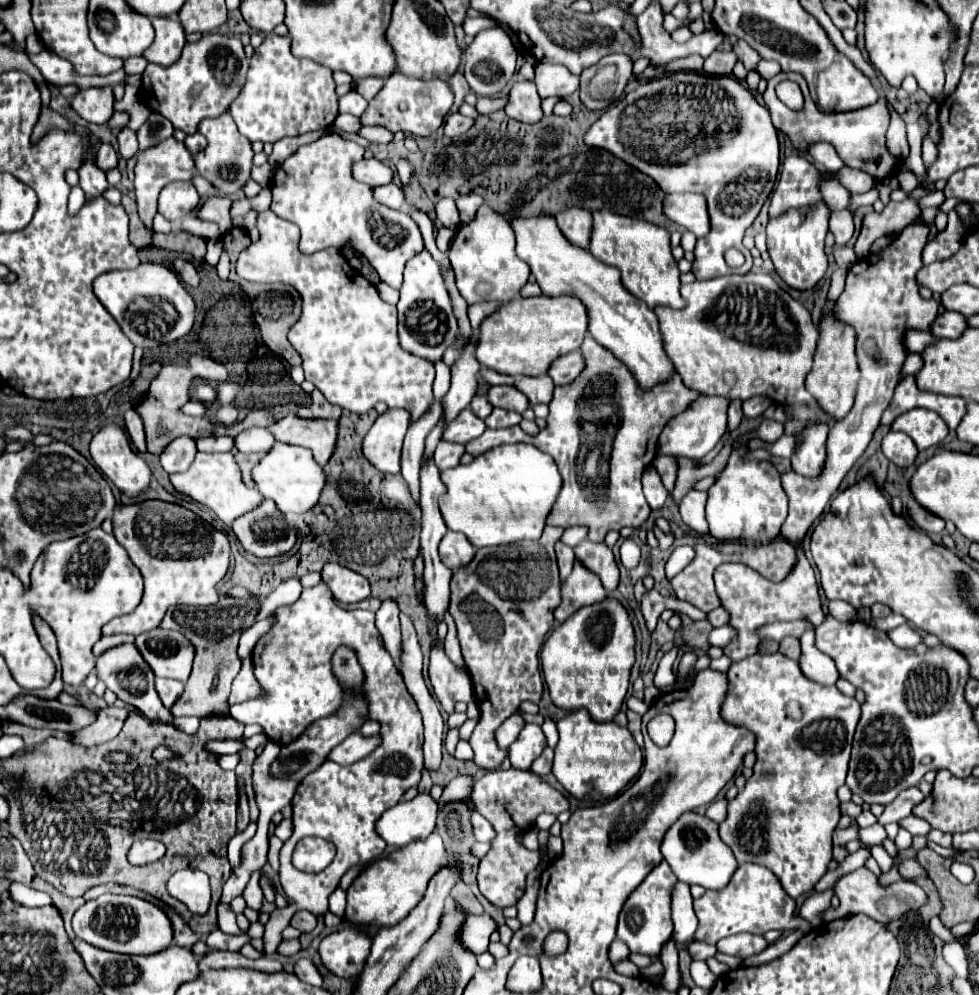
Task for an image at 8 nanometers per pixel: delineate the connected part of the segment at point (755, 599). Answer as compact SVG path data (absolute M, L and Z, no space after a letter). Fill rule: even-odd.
M798 547L798 551L800 551L800 559L798 559L796 567L792 569L792 575L788 575L788 579L784 579L780 583L772 583L772 581L764 579L762 575L756 575L754 569L750 569L746 565L740 565L740 563L726 563L726 565L720 565L716 569L716 573L714 573L716 591L718 591L720 599L722 599L722 607L730 611L730 625L738 629L738 637L724 647L724 655L728 655L734 661L740 661L740 659L746 659L748 655L754 655L756 649L758 649L758 643L762 641L756 635L756 629L766 625L766 623L772 623L774 619L807 619L809 621L823 622L825 614L822 611L822 607L820 607L820 597L818 597L818 585L816 585L816 579L814 579L814 569L808 563L808 559L804 557L800 547Z

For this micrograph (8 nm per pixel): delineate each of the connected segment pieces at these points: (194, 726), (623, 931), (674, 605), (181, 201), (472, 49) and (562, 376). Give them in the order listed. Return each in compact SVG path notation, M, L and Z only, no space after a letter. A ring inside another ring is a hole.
M182 717L182 719L176 719L174 725L176 725L180 731L192 735L192 733L198 731L198 721L200 721L200 719L196 719L196 717Z
M662 861L640 887L634 889L634 893L626 899L620 921L618 921L618 939L622 939L630 951L644 953L650 957L656 957L660 949L672 939L672 919L670 919L670 893L676 883L676 875L672 875L672 869L666 861Z
M652 589L652 591L648 591L648 595L642 597L642 605L640 605L640 611L644 615L644 621L646 621L646 627L648 627L650 633L656 629L656 621L658 621L660 613L664 609L671 609L675 612L686 614L692 621L706 621L708 619L708 615L694 605L674 599L674 597L660 595L660 593L656 593Z
M174 181L168 183L158 199L158 213L168 219L170 223L176 223L184 219L188 213L192 213L200 203L200 195L194 189L194 185Z
M498 27L480 31L464 51L464 77L466 77L468 85L474 89L474 93L494 95L494 93L502 91L504 85L508 83L508 79L512 77L512 73L516 69L516 57L518 57L518 51L506 31L502 31Z
M574 351L570 355L556 359L556 363L552 363L548 375L552 377L554 385L568 385L584 371L584 367L586 367L586 363L584 363L582 353Z

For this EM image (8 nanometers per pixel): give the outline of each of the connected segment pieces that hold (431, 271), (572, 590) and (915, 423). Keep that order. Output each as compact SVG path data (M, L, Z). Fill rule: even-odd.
M426 249L406 263L404 285L400 287L400 301L398 301L398 331L400 331L400 345L406 351L412 351L412 355L424 355L432 361L442 359L446 347L452 345L456 339L458 323L452 313L444 277L440 265L432 259L432 255Z
M576 563L570 579L562 583L562 603L554 611L556 621L564 623L580 607L600 603L604 601L604 597L606 597L606 591L604 587L600 587L600 579L596 579L596 575L592 575L590 571L584 571L584 567Z
M916 407L916 409L900 415L890 425L890 429L892 431L904 431L906 435L910 435L912 441L916 443L918 451L942 443L944 437L948 435L948 427L940 419L940 415L936 415L934 411L922 409L922 407Z

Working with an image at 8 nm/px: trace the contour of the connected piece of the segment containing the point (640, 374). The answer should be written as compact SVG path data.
M552 215L512 217L510 225L516 233L516 255L530 265L532 275L542 287L544 295L572 295L588 307L588 331L604 349L612 351L622 361L638 387L650 391L674 377L676 367L664 351L664 341L658 329L658 317L648 305L628 293L620 281L620 271L608 267L592 257L588 249L572 245L556 225Z

